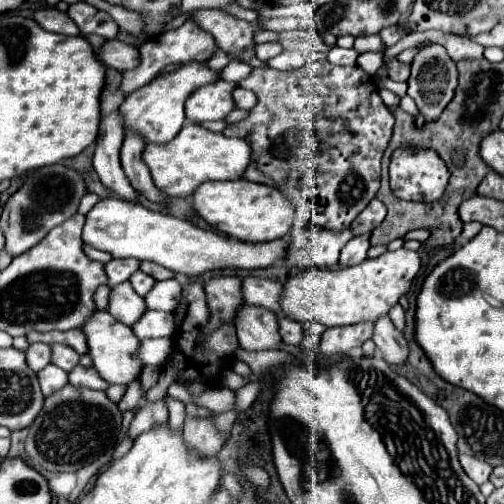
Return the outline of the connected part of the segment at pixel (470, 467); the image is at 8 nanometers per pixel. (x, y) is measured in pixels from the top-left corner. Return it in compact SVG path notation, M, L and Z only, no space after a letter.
M460 454L460 462L462 462L464 472L466 472L476 484L484 484L484 482L488 482L490 472L494 470L488 462L482 462L482 460L472 458L472 456L466 456L466 454Z

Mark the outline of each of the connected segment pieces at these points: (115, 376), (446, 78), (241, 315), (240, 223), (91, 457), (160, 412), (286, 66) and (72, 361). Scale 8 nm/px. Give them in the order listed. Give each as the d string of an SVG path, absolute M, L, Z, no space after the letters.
M94 310L94 316L82 326L82 332L88 340L88 354L94 362L94 368L100 372L100 376L110 384L130 384L140 376L142 362L138 358L138 346L140 340L134 336L132 328L114 320L106 310Z
M430 44L430 46L418 46L418 54L414 56L410 68L412 72L408 78L408 96L416 100L418 110L424 114L426 122L436 120L442 114L442 110L448 106L448 102L452 100L454 90L458 86L456 64L440 44Z
M244 304L234 318L238 342L244 350L270 350L282 344L278 316L268 308Z
M246 178L234 182L204 182L194 192L194 208L220 232L246 242L270 242L282 238L288 234L294 218L294 206L278 188L256 184Z
M66 384L46 398L42 412L28 428L26 454L46 470L74 472L112 450L118 444L120 426L122 412L118 410L118 404L106 396L106 392Z
M164 400L160 402L146 402L134 416L132 424L130 424L130 430L128 430L128 436L130 440L136 440L142 432L148 432L152 428L156 428L158 424L164 424L168 420L168 408L164 404Z
M284 50L282 54L270 58L266 62L270 68L276 68L276 70L294 70L294 68L302 68L306 64L306 58L300 54L300 52L290 52L290 50Z
M52 344L50 348L52 348L52 362L66 372L70 372L80 360L80 354L74 352L74 348L70 348L66 344Z

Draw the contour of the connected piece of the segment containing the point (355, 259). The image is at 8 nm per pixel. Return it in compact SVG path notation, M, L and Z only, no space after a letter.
M370 234L368 236L356 236L352 238L340 254L340 264L342 266L356 266L366 260L366 252L370 248Z

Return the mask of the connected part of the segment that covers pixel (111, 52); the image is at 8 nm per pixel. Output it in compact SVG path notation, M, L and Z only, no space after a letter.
M118 38L106 40L106 42L102 44L102 50L96 52L96 58L98 58L102 64L106 64L106 66L110 66L110 68L114 68L114 70L122 70L122 72L132 70L132 68L136 68L136 66L140 64L138 48L126 44L126 42L122 42L122 40L118 40Z

